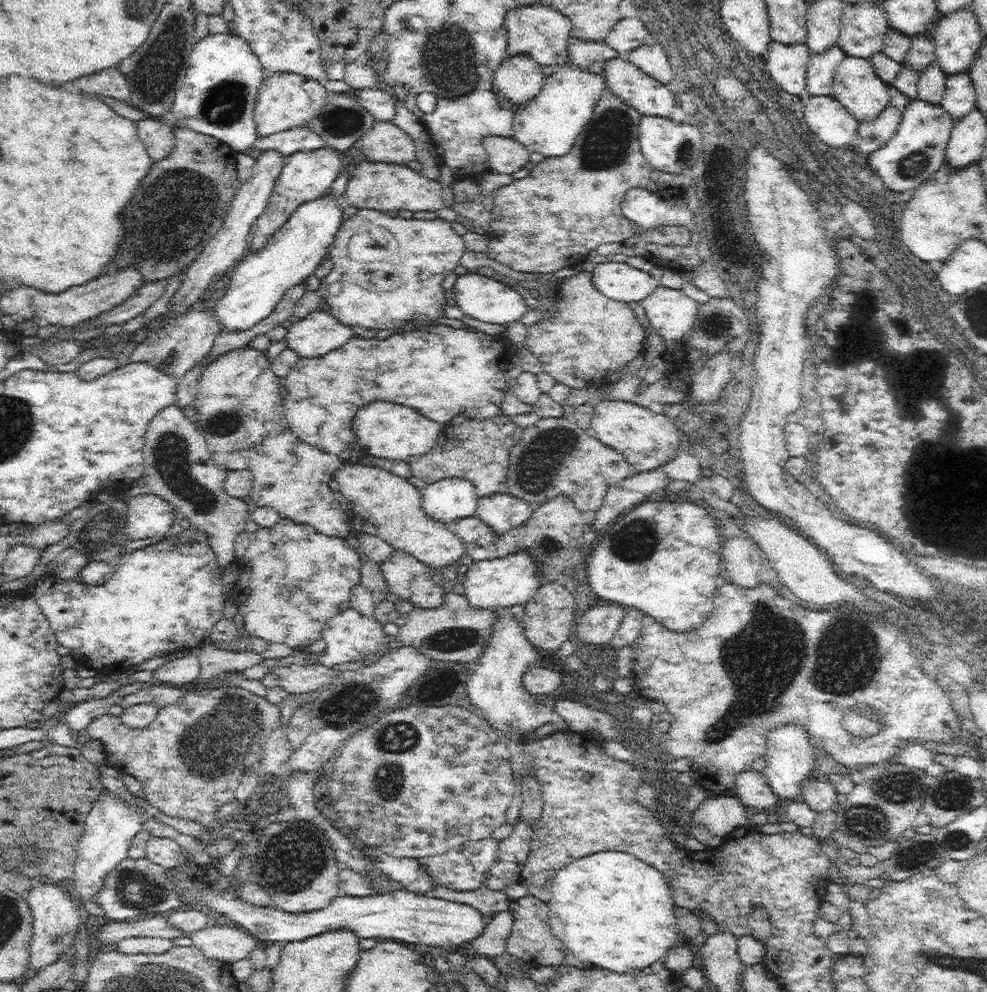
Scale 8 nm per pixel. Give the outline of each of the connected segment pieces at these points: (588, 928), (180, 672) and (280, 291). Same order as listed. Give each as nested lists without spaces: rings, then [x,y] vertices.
[[[602,851],[577,858],[552,879],[549,925],[552,934],[580,961],[618,973],[636,972],[661,960],[683,939],[667,876],[628,853]]]
[[[186,651],[183,658],[172,660],[172,662],[168,662],[155,670],[153,681],[157,684],[180,686],[192,683],[199,678],[200,672],[198,657],[194,653]]]
[[[328,192],[316,200],[300,204],[262,249],[248,252],[226,276],[227,290],[213,309],[221,329],[243,331],[258,324],[274,312],[288,289],[304,283],[314,274],[343,224],[338,197],[338,194]]]

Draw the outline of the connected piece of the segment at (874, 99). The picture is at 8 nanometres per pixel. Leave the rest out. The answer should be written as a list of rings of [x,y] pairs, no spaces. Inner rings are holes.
[[[846,55],[833,74],[833,97],[842,103],[848,112],[860,123],[873,121],[890,102],[890,84],[884,82],[875,72],[869,59]]]

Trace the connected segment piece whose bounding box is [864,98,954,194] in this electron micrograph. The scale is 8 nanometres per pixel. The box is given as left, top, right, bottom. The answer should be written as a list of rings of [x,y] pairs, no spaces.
[[[918,98],[912,100],[905,106],[902,120],[892,138],[869,153],[864,161],[884,180],[888,190],[912,193],[946,164],[945,152],[953,123],[953,118],[940,104],[930,104]]]

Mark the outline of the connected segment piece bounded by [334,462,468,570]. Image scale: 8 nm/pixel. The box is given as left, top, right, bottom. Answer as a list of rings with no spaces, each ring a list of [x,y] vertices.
[[[347,462],[335,472],[334,478],[352,514],[373,524],[377,535],[395,549],[405,550],[414,558],[440,570],[451,563],[458,564],[462,555],[468,552],[466,544],[455,531],[448,529],[446,523],[426,515],[421,505],[421,491],[406,477],[381,467]]]

